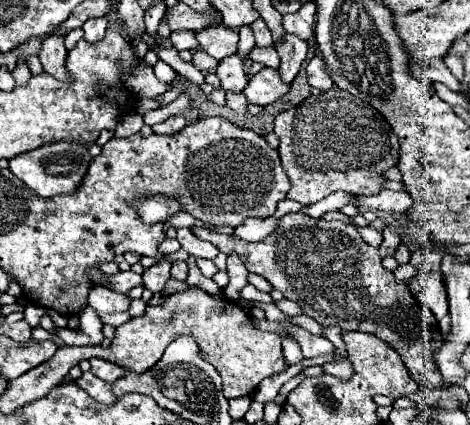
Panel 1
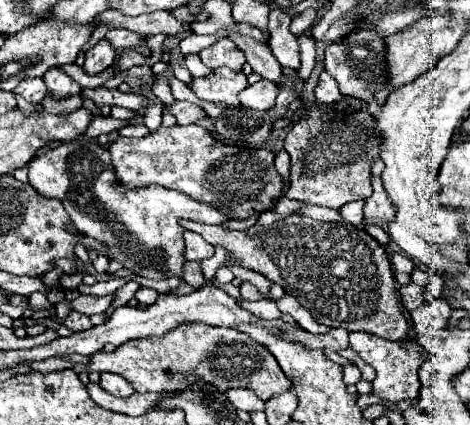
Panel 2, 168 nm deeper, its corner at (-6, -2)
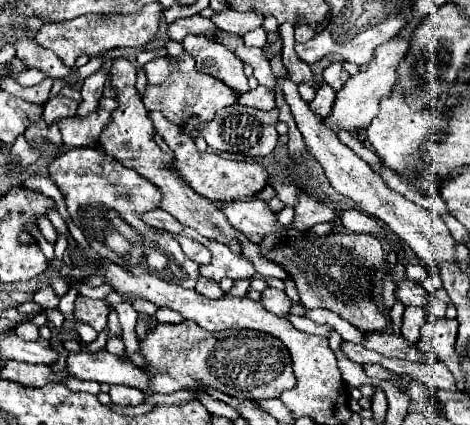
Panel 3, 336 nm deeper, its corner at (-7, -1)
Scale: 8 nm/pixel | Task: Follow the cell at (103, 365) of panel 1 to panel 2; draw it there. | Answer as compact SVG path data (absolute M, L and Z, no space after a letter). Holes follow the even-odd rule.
M102 373L100 375L100 385L104 391L108 391L114 397L130 397L134 393L134 389L130 387L130 383L126 383L126 379L122 379L120 375L110 375L110 373Z

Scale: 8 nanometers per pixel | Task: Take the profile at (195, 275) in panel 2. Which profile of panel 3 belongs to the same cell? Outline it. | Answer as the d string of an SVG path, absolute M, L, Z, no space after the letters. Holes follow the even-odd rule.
M199 276L199 282L197 282L195 290L199 294L203 294L205 298L223 298L223 290L219 288L219 284L211 282L209 278L203 278L203 276Z

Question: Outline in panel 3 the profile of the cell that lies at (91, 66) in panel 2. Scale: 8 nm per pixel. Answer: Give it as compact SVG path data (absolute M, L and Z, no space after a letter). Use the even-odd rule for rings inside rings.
M97 70L95 74L87 76L83 80L83 88L81 88L81 104L77 108L77 114L79 116L85 116L87 112L93 112L97 106L99 106L99 100L103 96L103 86L105 86L105 80L107 80L107 72L105 70Z

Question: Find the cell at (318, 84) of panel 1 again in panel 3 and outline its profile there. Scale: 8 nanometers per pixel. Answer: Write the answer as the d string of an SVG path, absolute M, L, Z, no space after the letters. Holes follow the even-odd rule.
M325 82L319 86L319 90L317 90L311 106L313 106L313 110L315 110L321 118L327 118L327 114L331 114L331 106L335 104L335 94L337 94L337 92L335 92L331 86L327 86Z

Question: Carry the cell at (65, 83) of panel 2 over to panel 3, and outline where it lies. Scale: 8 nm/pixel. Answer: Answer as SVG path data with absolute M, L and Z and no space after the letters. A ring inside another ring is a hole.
M57 94L55 98L49 98L43 104L43 118L47 124L57 122L59 118L65 118L65 116L73 116L75 112L77 112L77 102L61 94Z

